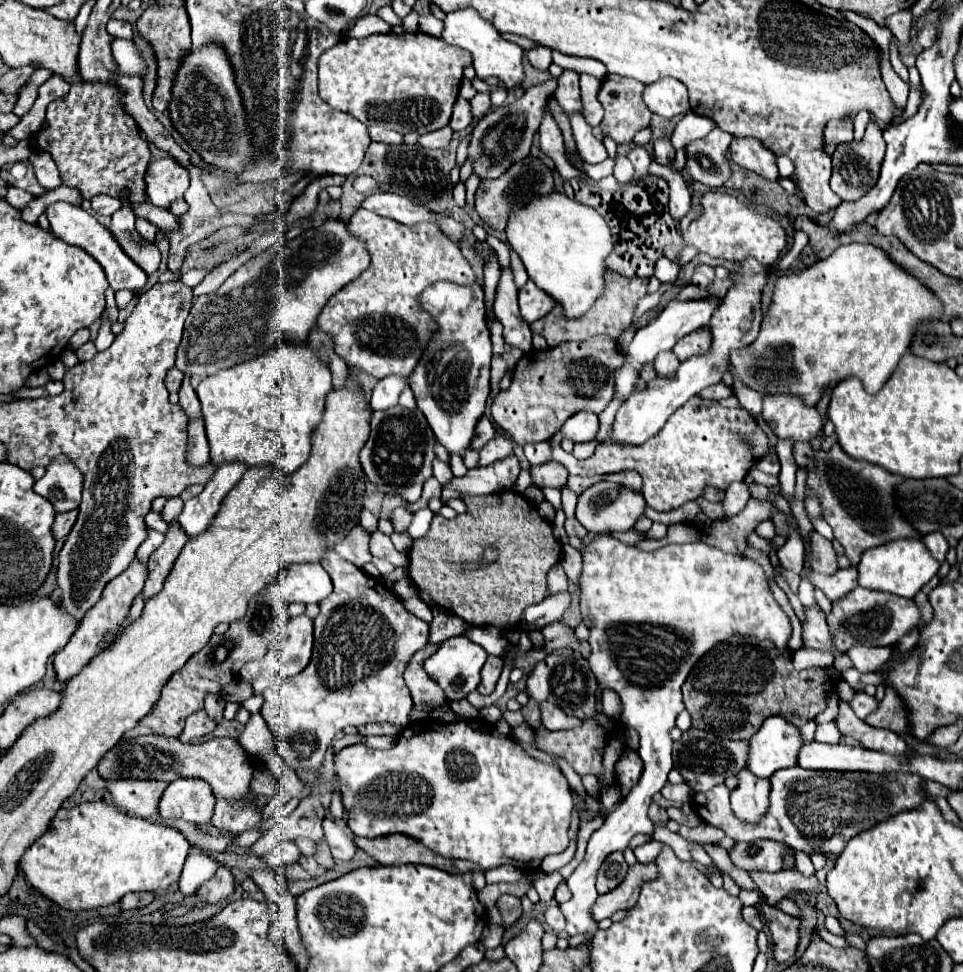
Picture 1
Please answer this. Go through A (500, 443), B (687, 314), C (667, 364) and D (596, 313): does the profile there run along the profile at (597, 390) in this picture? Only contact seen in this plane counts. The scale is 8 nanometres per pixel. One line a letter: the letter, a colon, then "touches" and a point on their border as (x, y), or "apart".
A: touches (506, 434)
B: touches (614, 374)
C: apart
D: touches (596, 335)

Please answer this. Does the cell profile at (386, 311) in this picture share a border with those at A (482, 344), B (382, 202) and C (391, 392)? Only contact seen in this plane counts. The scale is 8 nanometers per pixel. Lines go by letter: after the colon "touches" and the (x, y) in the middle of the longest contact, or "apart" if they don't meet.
A: touches (432, 315)
B: touches (395, 220)
C: touches (394, 374)

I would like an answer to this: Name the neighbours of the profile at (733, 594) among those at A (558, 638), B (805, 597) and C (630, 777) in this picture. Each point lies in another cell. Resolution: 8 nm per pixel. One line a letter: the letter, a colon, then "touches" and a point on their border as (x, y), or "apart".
A: touches (590, 649)
B: apart
C: touches (640, 775)

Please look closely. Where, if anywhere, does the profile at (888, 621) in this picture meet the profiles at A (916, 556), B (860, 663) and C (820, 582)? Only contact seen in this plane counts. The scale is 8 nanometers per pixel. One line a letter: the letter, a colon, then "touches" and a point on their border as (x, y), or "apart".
A: touches (884, 591)
B: touches (870, 646)
C: touches (846, 593)

